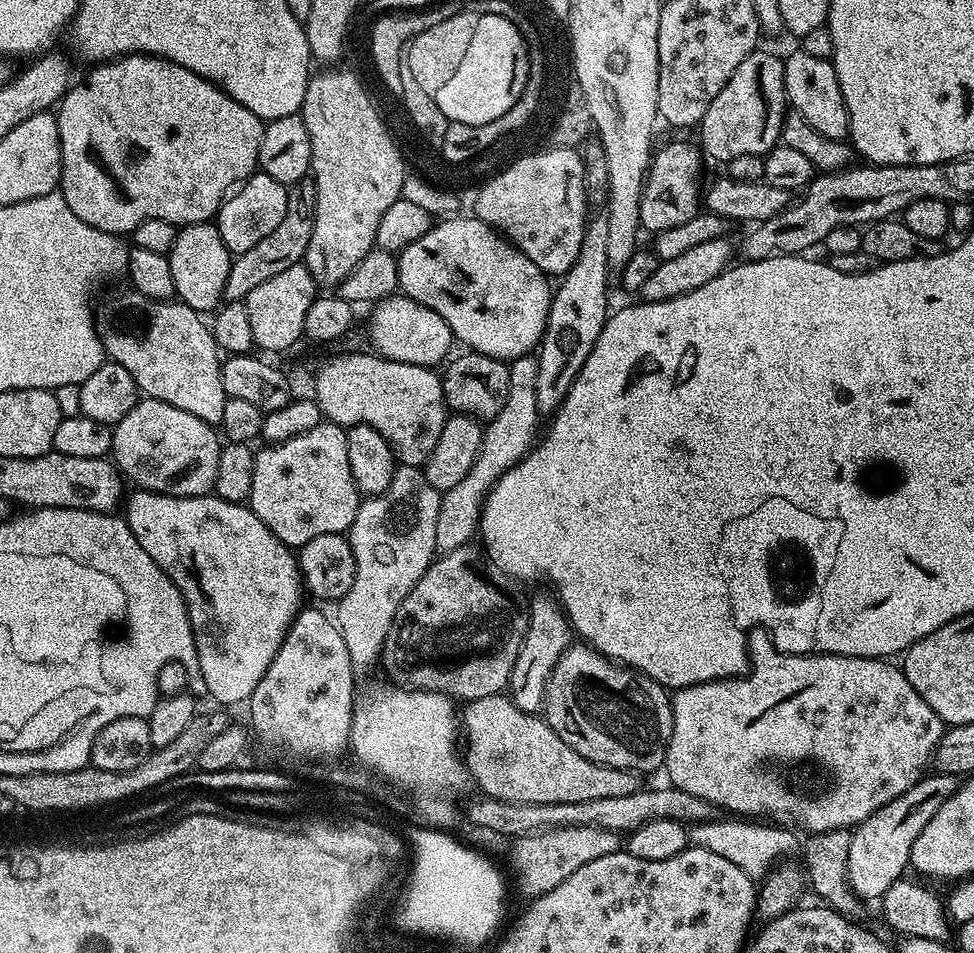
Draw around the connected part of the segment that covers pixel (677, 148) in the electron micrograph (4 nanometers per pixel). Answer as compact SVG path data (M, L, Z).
M672 140L665 148L657 147L654 155L651 157L648 166L648 175L644 182L644 188L640 192L640 227L645 233L655 234L662 230L670 230L670 226L682 226L682 222L690 222L690 218L694 218L696 213L701 211L702 208L702 184L700 188L700 175L704 172L704 164L706 165L706 157L695 143L687 144L684 140Z

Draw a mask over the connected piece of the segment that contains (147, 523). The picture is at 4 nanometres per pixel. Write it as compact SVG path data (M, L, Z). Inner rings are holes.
M143 490L133 493L123 505L122 515L142 550L158 562L186 602L198 654L198 676L204 679L205 690L217 700L217 705L243 705L252 697L254 686L262 682L262 674L266 674L270 662L274 662L274 654L278 654L305 603L306 589L300 578L297 553L282 543L244 504L226 502L214 494L167 496Z

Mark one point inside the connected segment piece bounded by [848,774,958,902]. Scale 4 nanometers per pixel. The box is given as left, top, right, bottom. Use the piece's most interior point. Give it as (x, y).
(881, 846)

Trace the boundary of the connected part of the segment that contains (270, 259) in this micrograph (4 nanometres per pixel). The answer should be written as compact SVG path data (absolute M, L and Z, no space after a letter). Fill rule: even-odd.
M305 178L291 185L286 202L286 218L258 242L258 246L250 246L250 250L239 253L230 266L230 274L226 278L224 300L243 302L261 282L274 278L274 274L282 274L282 270L290 270L290 266L301 263L306 254L306 246L310 246L310 234L314 234L314 218L316 217L316 184L311 178Z

